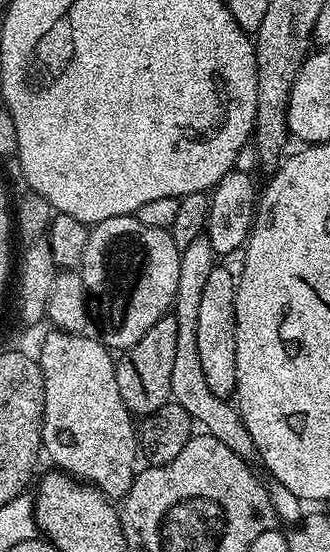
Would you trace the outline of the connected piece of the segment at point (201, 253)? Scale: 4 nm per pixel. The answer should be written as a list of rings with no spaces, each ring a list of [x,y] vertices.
[[[200,241],[183,247],[179,253],[179,260],[181,261],[181,273],[177,273],[177,293],[173,304],[173,314],[177,321],[177,349],[173,356],[173,369],[169,380],[172,400],[177,405],[181,405],[181,409],[185,409],[185,413],[189,413],[191,420],[198,426],[200,423],[203,426],[200,428],[206,434],[217,437],[217,441],[221,441],[221,445],[233,449],[233,453],[237,453],[237,457],[241,457],[246,463],[258,464],[260,462],[259,450],[257,445],[253,445],[253,437],[249,437],[249,429],[245,429],[243,418],[232,404],[230,407],[227,399],[217,397],[213,393],[213,389],[209,389],[209,384],[205,382],[205,373],[201,373],[201,357],[197,357],[197,308],[201,306],[201,292],[205,289],[205,280],[209,278],[212,269],[217,266],[215,250],[205,241]]]

